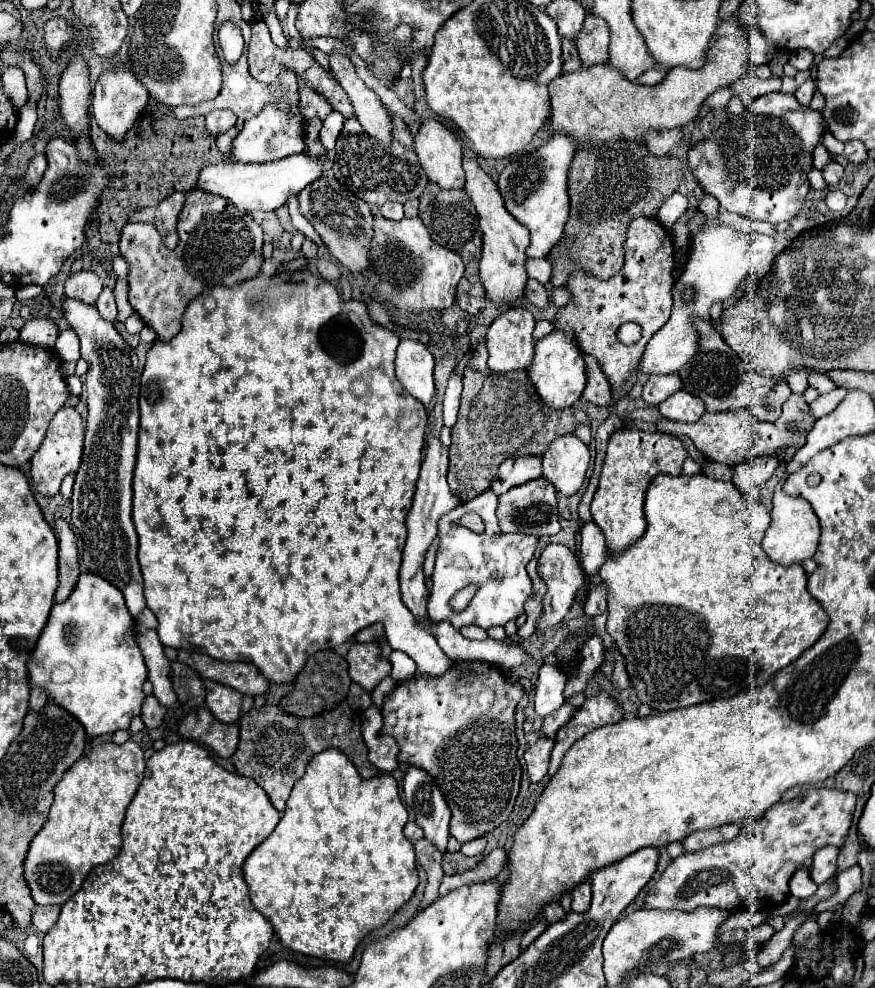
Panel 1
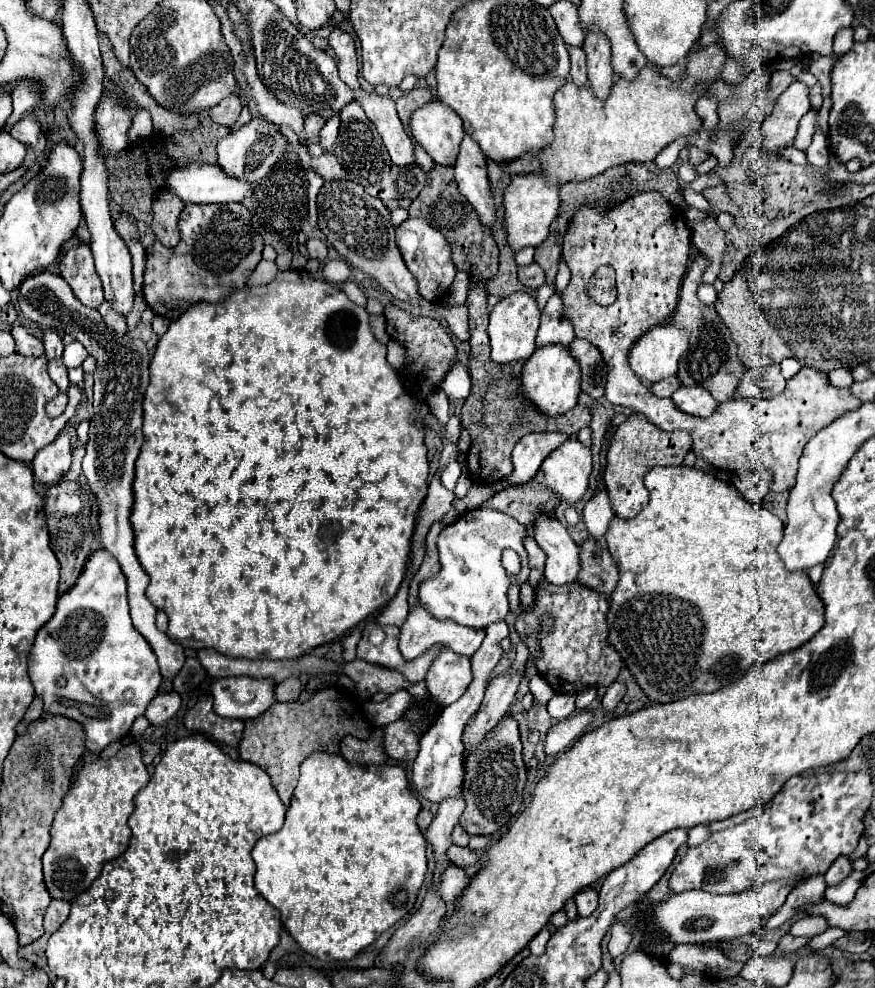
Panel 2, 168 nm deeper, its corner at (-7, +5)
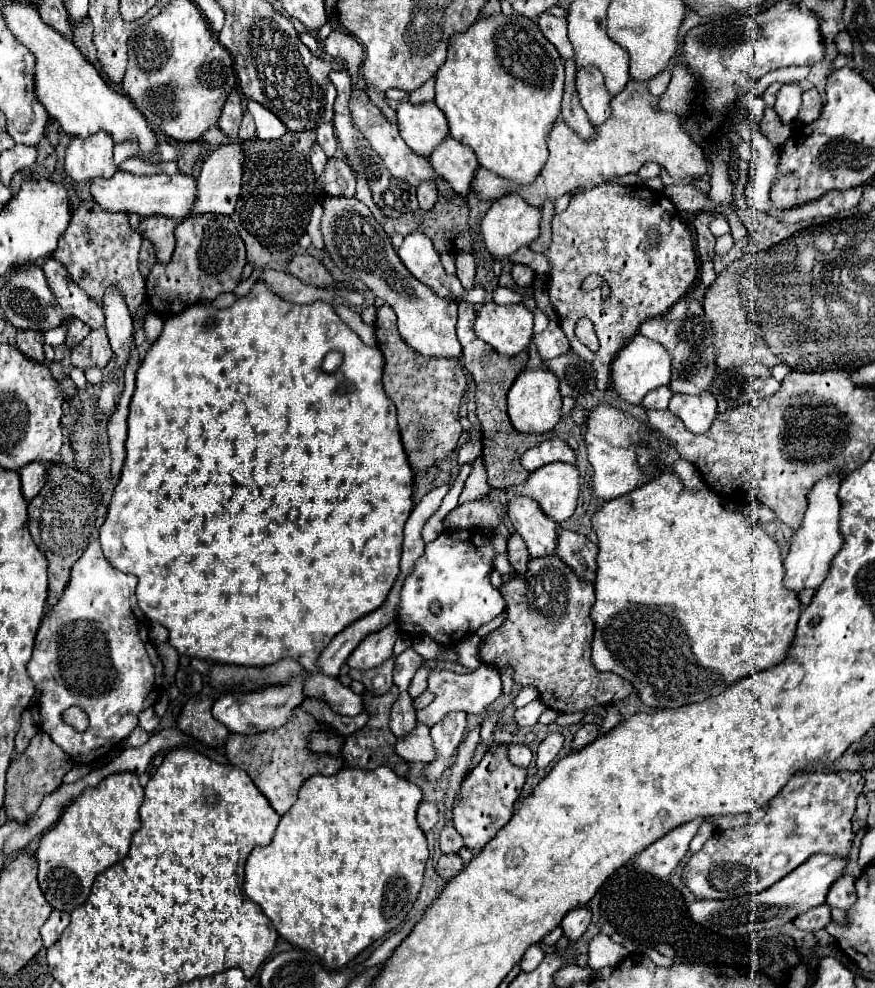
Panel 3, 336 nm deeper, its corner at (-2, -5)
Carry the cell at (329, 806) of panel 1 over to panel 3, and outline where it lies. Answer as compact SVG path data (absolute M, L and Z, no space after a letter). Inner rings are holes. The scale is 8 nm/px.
M378 767L374 771L366 771L366 769L340 769L334 775L314 775L310 777L304 785L302 791L298 793L298 801L292 805L292 809L282 815L278 827L276 827L276 835L272 839L272 843L268 847L254 847L248 861L246 861L246 869L244 869L244 883L242 883L242 891L244 895L254 901L256 905L260 905L260 909L270 917L274 929L292 945L300 947L300 949L310 949L314 953L318 953L328 969L340 969L344 967L348 961L352 961L362 949L366 949L368 945L372 945L374 941L382 939L388 931L396 929L408 915L408 911L412 909L412 905L416 903L418 891L422 887L422 877L424 877L424 865L428 859L428 845L426 845L426 837L424 831L418 827L416 823L416 809L422 801L422 791L418 785L410 783L404 777L398 777L390 767Z

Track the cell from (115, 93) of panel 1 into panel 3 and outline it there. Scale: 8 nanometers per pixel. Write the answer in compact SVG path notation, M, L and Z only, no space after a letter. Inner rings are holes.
M96 133L96 135L90 135L88 139L72 137L64 159L66 173L74 181L112 177L116 173L112 147L114 147L114 141L106 133Z

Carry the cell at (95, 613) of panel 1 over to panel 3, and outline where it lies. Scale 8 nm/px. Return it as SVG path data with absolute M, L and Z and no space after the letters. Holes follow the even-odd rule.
M92 541L78 563L70 569L70 583L62 599L52 607L52 611L42 619L34 641L34 653L28 661L28 675L34 681L36 693L30 703L30 713L40 731L44 731L66 755L76 763L88 765L94 759L110 753L116 745L130 735L138 725L138 713L152 707L160 697L156 661L158 653L148 639L146 615L136 605L136 577L122 573L110 565L104 557L100 541ZM68 707L80 707L88 715L88 729L78 733L74 727L62 721L62 713Z

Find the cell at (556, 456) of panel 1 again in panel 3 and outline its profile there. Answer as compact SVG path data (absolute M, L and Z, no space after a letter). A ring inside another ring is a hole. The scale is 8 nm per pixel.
M552 463L540 467L538 471L530 473L530 479L518 487L510 487L510 495L530 495L536 499L546 515L552 521L562 523L572 517L580 483L578 483L578 469L568 463Z

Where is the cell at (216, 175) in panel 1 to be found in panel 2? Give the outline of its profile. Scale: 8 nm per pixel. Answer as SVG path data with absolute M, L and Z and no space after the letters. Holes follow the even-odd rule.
M189 163L187 167L171 173L167 179L167 189L175 191L185 203L243 203L243 199L255 191L255 183L227 175L219 165Z

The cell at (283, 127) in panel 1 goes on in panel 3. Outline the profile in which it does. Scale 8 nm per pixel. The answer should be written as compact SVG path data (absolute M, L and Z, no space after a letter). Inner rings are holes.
M230 143L218 147L202 165L200 177L196 179L196 201L192 205L190 215L204 215L204 213L220 213L232 215L236 207L236 199L242 189L242 145Z

